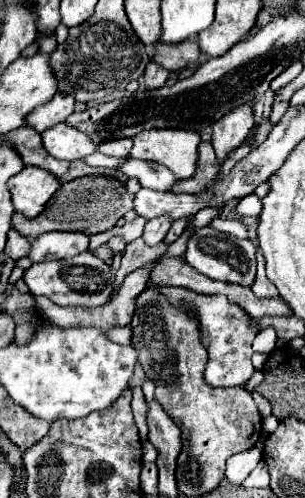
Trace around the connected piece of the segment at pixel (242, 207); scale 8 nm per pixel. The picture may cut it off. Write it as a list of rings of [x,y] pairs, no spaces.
[[[249,194],[247,198],[243,198],[237,204],[237,212],[241,216],[259,216],[259,212],[261,212],[261,200],[255,194]]]

